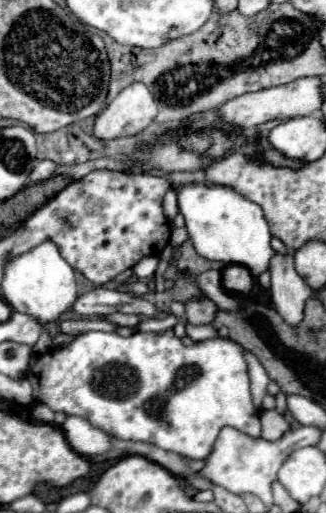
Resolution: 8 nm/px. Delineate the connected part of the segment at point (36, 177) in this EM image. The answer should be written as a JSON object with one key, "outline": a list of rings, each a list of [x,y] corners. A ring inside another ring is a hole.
{"outline":[[[41,161],[41,163],[31,171],[31,181],[33,181],[33,183],[39,183],[39,181],[49,179],[49,177],[53,175],[55,167],[57,167],[57,165],[55,165],[53,161]]]}

